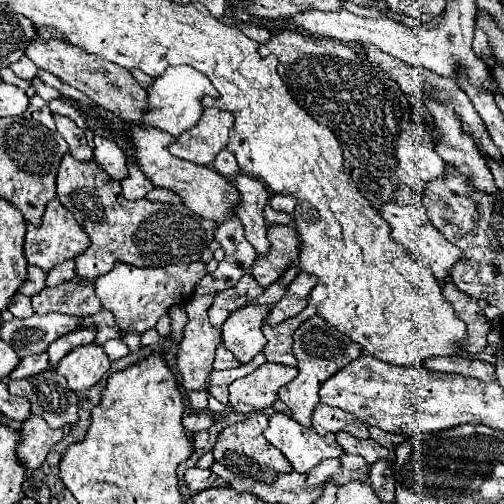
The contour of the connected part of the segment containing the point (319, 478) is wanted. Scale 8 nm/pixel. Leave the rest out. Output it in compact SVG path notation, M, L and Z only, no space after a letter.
M342 455L338 459L326 459L314 471L308 473L306 487L318 487L320 483L344 485L348 481L366 481L370 477L370 465L358 455Z

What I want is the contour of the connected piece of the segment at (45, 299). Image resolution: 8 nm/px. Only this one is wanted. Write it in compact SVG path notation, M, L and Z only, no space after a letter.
M76 277L52 289L42 289L32 297L32 307L36 313L64 313L74 317L94 315L102 309L92 281L82 277Z

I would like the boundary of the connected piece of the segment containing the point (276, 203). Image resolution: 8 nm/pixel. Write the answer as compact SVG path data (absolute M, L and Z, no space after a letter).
M274 195L270 199L270 205L278 211L284 211L288 215L294 215L294 207L296 207L296 199L292 195Z

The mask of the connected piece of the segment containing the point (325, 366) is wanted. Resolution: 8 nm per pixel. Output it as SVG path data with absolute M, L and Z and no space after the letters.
M314 315L306 319L296 331L294 331L294 357L298 359L298 375L288 385L284 385L278 391L278 397L290 407L292 417L310 427L310 419L314 413L314 407L320 403L318 389L320 385L332 377L336 371L346 367L350 361L358 359L362 353L362 347L350 339L350 335L338 331L336 327L330 327L320 315Z

